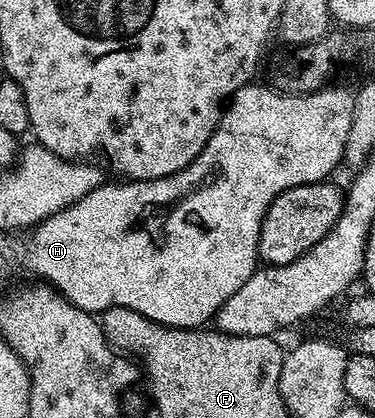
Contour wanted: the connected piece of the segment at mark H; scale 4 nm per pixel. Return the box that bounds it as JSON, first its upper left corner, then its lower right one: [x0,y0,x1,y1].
[16,82,355,329]

